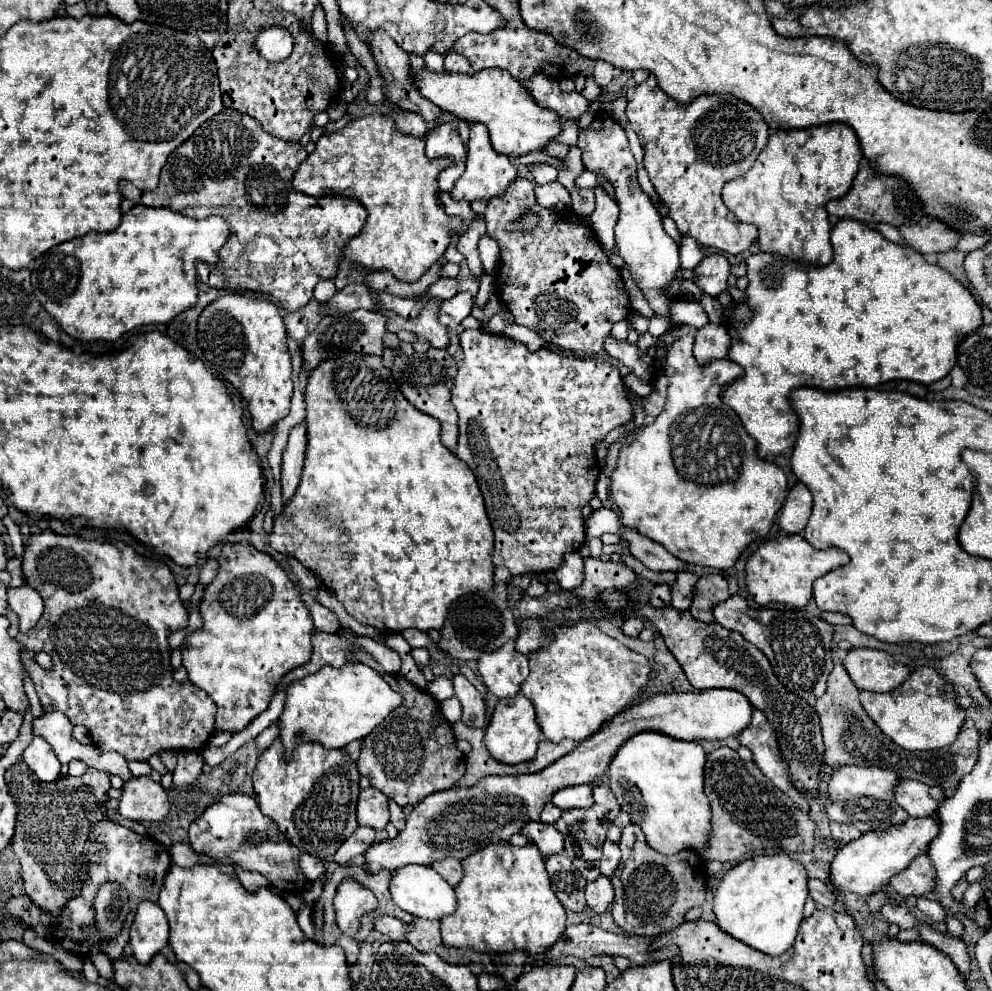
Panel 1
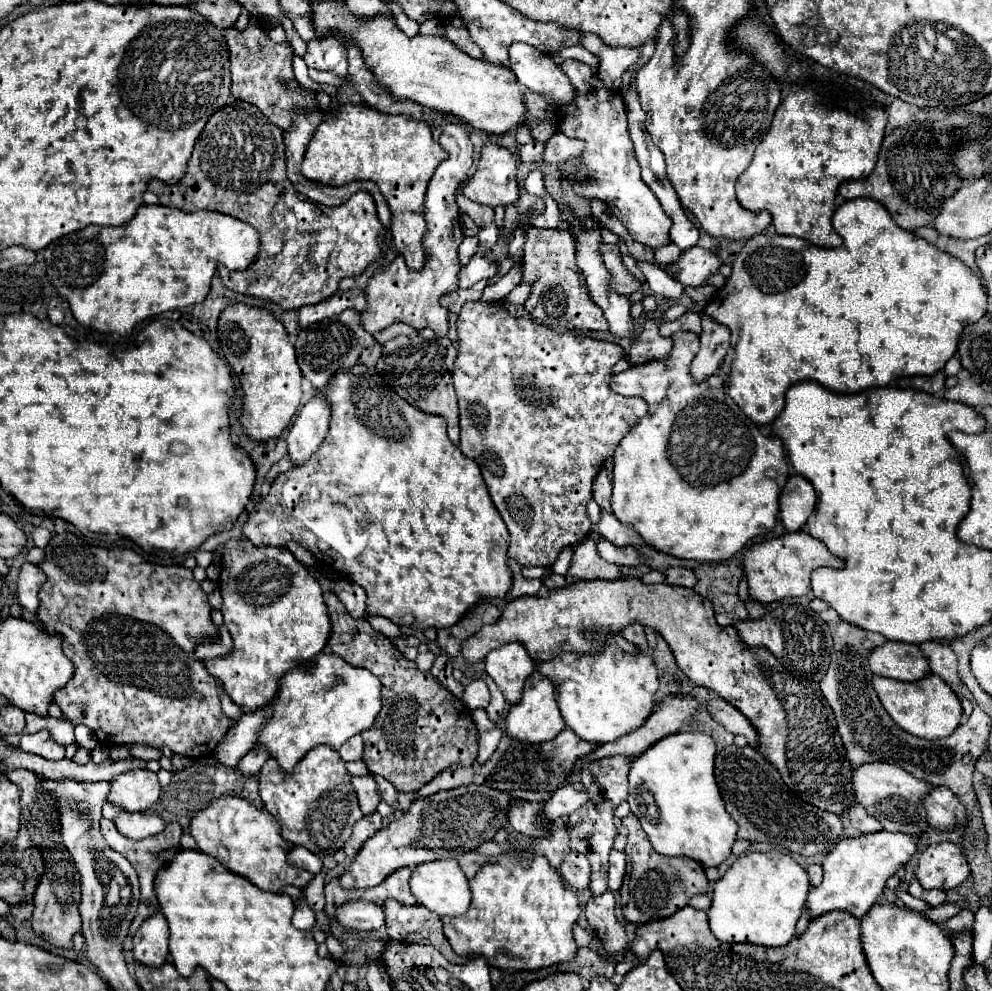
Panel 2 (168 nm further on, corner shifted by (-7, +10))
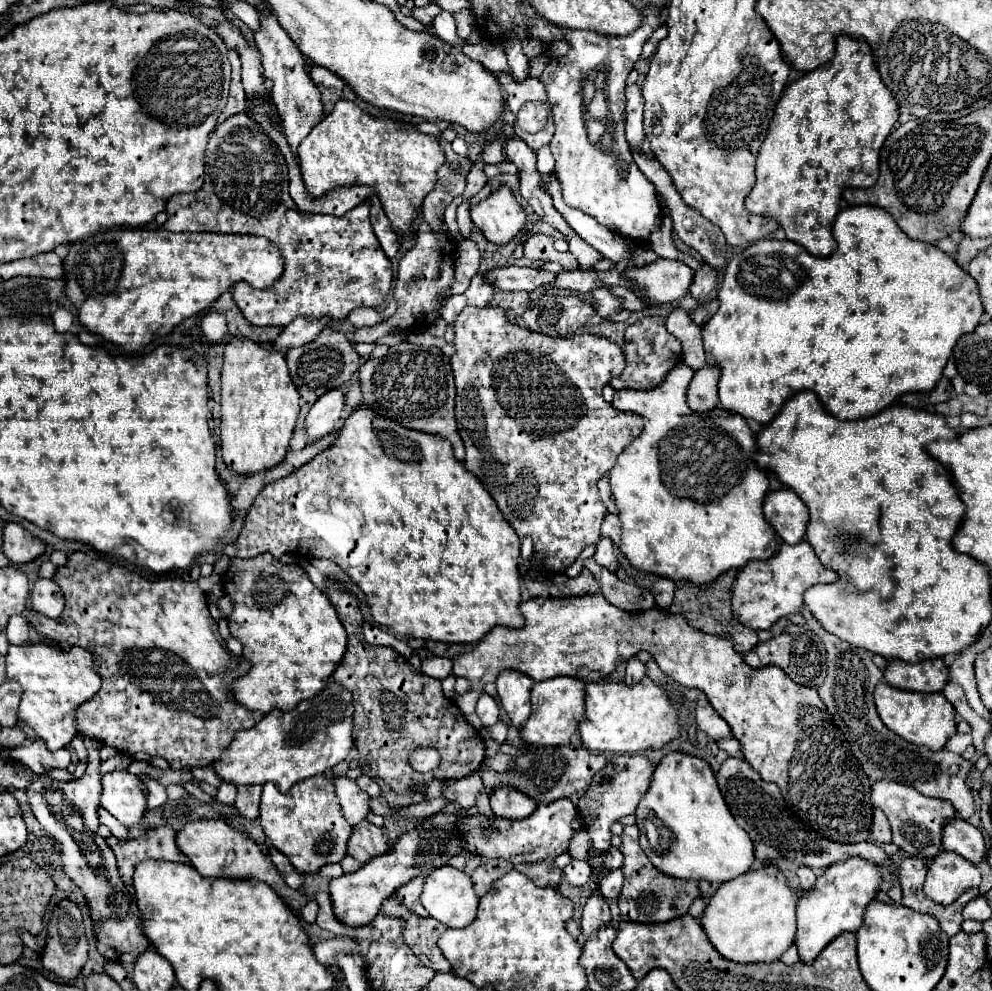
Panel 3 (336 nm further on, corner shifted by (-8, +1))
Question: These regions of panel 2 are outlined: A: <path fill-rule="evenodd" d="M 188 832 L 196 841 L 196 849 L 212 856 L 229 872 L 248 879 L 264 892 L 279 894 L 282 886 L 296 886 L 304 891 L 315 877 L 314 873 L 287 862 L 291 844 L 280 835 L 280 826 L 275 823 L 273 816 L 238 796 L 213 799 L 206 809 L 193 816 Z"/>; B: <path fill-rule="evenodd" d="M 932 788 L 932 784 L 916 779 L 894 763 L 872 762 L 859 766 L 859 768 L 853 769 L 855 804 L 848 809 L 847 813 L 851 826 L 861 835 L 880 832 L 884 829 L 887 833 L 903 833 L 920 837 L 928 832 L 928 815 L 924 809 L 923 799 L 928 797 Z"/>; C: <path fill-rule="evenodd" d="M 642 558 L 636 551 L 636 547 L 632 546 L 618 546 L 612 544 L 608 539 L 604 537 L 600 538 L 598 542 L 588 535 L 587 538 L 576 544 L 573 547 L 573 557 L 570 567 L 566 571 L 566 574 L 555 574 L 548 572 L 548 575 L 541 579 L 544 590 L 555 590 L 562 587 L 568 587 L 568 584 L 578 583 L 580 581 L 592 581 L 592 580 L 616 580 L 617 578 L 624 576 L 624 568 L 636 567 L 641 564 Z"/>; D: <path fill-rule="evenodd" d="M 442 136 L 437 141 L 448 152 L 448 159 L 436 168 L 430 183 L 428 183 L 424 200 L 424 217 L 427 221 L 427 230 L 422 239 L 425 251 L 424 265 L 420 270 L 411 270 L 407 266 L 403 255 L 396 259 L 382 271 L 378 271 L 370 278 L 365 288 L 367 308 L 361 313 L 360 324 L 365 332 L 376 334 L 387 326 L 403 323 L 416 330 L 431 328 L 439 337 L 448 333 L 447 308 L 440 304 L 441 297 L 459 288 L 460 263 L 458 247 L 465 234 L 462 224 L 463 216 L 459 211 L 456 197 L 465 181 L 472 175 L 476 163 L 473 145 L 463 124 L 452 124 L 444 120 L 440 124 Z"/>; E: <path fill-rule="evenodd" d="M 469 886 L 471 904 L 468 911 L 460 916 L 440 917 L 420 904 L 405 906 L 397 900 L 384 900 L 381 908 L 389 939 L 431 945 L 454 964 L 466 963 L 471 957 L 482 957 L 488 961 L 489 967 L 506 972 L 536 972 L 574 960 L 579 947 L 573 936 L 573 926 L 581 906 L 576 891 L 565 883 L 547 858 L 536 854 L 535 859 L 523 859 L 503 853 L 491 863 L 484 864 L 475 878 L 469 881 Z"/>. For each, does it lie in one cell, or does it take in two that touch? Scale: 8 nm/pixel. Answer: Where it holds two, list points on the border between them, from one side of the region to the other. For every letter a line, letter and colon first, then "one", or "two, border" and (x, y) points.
A: one
B: two, border (855, 803), (859, 803), (873, 815), (883, 828)
C: two, border (596, 542), (595, 549), (601, 557), (623, 568)
D: one
E: two, border (441, 917), (442, 932), (451, 948), (457, 954), (469, 958)

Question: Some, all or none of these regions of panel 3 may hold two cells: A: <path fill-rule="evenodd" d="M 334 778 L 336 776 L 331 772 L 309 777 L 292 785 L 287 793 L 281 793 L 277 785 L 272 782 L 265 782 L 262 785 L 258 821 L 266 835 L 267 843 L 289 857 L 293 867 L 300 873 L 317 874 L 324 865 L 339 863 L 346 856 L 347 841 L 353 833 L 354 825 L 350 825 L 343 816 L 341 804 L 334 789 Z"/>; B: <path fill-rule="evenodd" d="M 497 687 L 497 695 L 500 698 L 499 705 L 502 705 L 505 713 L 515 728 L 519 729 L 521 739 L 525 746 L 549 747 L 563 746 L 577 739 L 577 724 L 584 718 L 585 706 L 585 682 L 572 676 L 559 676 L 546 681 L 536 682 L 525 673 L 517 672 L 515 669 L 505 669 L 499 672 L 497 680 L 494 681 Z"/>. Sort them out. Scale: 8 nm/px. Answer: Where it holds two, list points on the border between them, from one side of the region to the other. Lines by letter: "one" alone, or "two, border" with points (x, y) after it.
A: one
B: two, border (535, 681), (529, 696), (530, 714), (520, 727), (520, 730)

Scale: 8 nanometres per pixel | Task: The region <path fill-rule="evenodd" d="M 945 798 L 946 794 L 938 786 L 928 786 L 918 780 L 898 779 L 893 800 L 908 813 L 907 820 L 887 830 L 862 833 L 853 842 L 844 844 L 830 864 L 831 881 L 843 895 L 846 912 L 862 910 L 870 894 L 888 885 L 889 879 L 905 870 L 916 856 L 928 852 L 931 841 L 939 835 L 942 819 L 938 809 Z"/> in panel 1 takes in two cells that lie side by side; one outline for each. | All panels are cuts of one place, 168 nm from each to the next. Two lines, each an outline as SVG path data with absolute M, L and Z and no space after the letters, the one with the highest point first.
M898 779L893 791L893 800L904 808L908 816L914 817L938 813L939 803L945 798L942 788L911 779Z
M940 814L932 816L908 816L907 820L883 831L869 831L844 844L834 856L831 864L831 881L843 895L843 908L846 912L862 910L872 893L888 885L889 879L905 870L916 856L928 852L931 841L937 838L941 828Z

